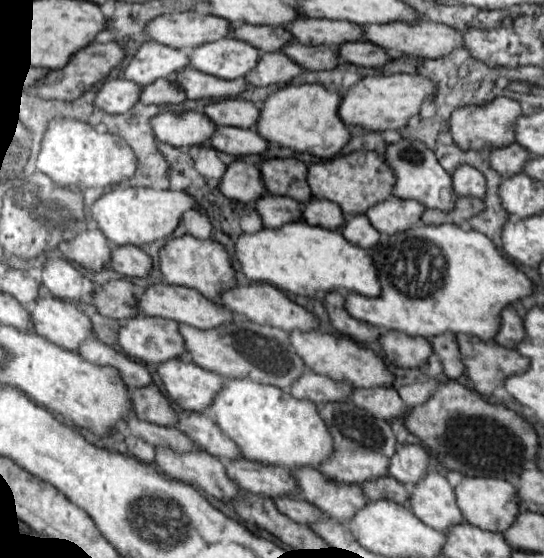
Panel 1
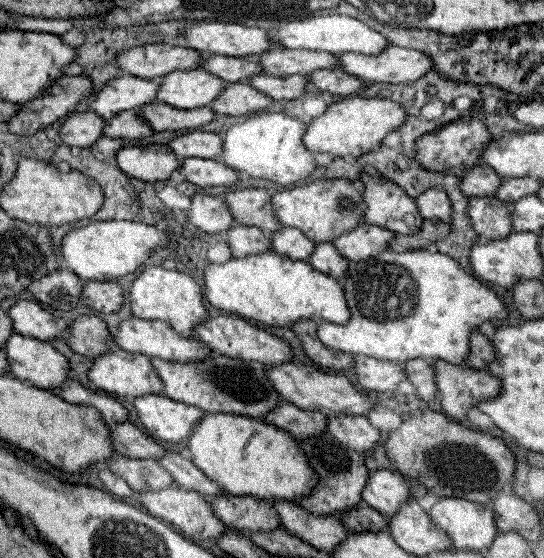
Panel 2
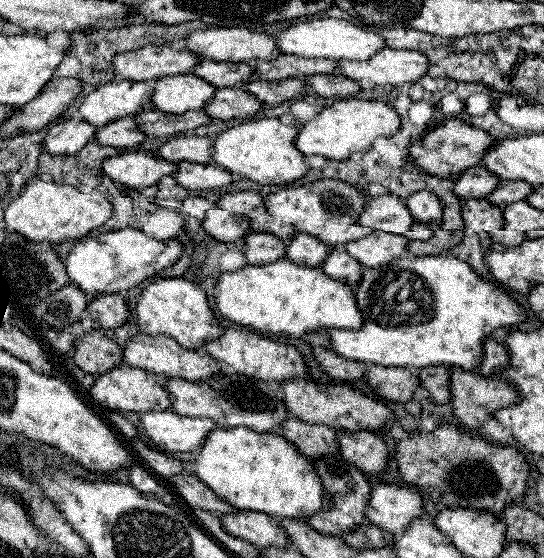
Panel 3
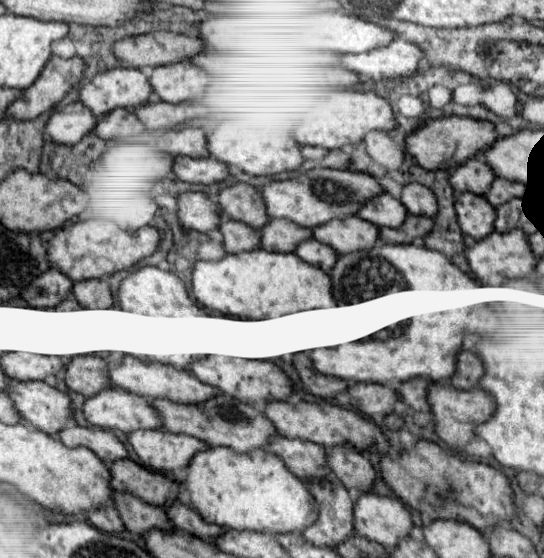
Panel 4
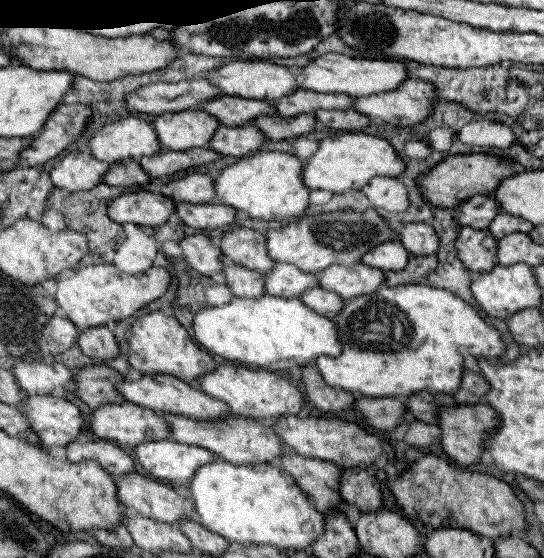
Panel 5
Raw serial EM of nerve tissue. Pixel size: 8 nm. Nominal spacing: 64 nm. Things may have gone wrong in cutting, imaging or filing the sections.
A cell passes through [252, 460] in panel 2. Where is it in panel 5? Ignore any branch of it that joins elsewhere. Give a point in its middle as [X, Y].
[254, 505]

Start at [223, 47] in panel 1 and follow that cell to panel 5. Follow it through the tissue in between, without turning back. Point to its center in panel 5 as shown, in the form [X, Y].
[193, 130]

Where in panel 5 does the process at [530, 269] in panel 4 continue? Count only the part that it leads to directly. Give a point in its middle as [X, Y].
[506, 291]

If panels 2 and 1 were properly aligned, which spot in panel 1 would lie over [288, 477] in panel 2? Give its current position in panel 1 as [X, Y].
[319, 450]

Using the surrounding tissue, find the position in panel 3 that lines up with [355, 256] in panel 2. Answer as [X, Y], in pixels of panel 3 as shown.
[363, 261]

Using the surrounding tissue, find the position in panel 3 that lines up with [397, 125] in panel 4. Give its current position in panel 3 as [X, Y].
[411, 135]

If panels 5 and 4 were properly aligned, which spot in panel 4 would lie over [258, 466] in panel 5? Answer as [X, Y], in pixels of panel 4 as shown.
[260, 456]

